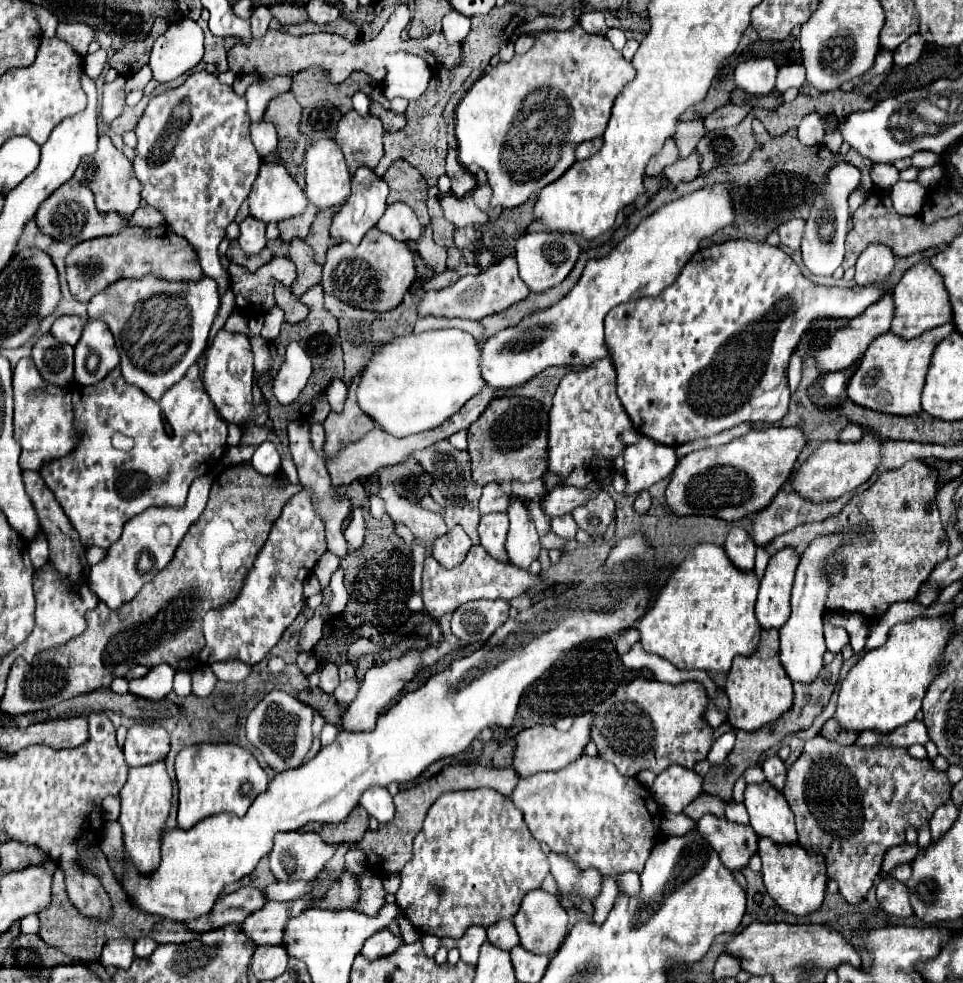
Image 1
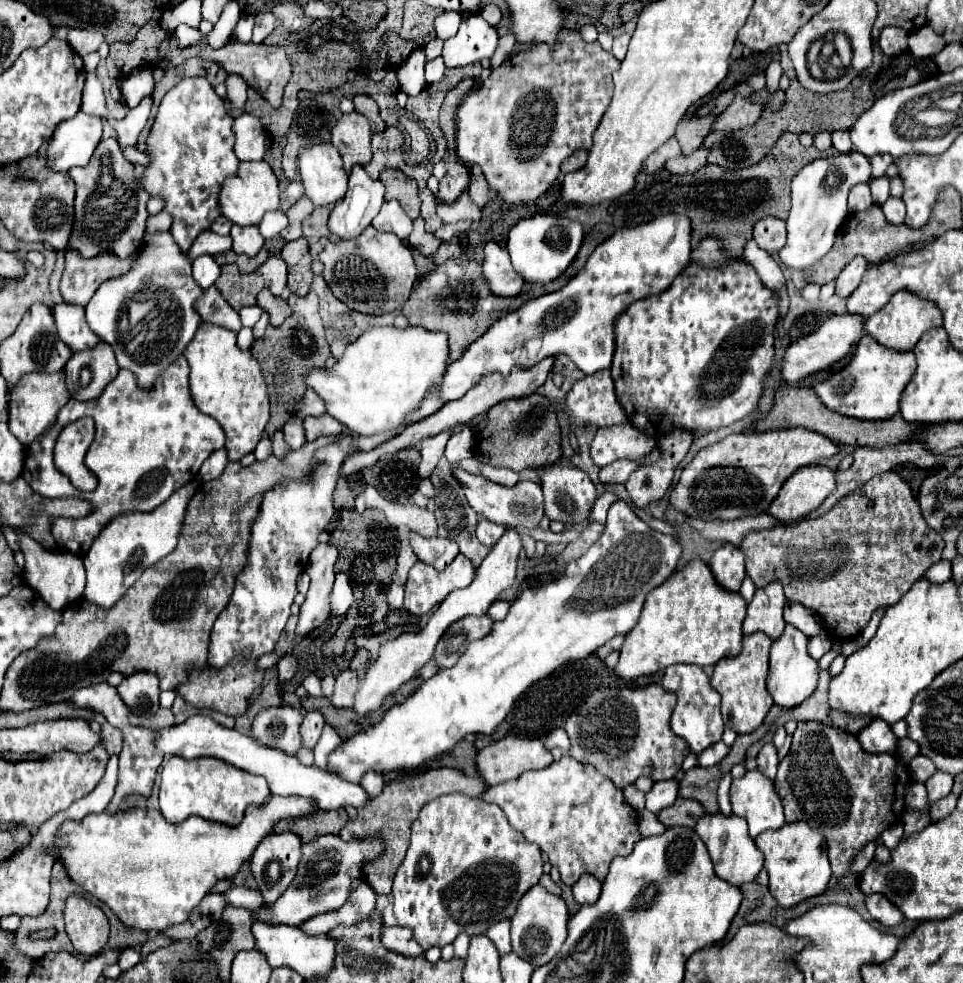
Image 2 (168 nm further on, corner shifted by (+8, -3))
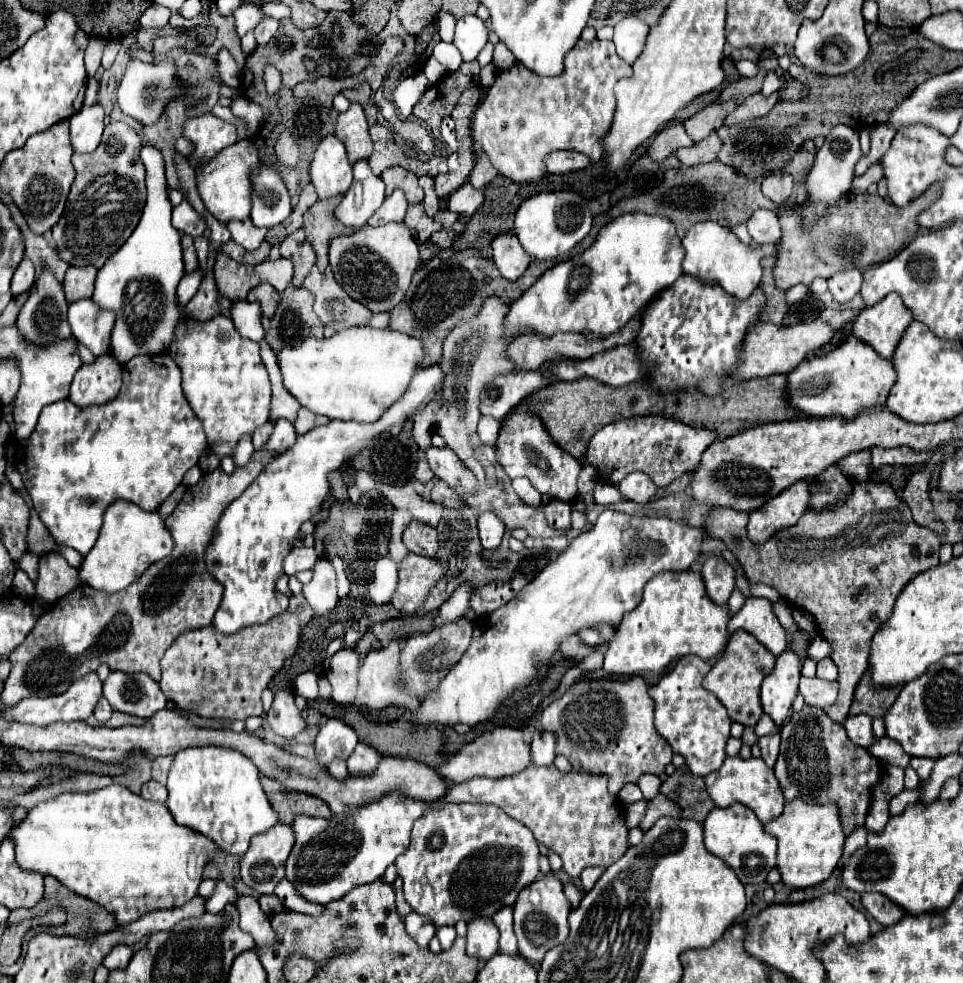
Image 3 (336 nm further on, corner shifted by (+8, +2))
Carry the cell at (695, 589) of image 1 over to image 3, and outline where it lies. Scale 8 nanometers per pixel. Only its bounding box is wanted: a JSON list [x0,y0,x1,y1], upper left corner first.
[603,572,731,674]

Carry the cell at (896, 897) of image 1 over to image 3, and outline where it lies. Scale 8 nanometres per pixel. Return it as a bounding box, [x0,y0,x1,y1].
[861,892,903,926]

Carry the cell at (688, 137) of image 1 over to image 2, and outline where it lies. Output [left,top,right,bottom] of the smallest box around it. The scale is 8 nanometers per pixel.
[675,115,715,155]

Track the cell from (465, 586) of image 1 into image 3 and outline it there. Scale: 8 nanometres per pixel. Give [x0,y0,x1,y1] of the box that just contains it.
[391,554,449,614]

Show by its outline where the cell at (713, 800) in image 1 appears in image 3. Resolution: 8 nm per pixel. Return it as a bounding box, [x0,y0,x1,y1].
[641,794,681,830]

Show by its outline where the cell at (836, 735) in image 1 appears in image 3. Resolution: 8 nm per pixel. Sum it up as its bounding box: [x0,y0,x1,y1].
[849,674,899,718]

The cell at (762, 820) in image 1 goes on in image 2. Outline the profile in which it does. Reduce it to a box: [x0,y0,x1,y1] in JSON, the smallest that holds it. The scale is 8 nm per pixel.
[729,769,785,837]

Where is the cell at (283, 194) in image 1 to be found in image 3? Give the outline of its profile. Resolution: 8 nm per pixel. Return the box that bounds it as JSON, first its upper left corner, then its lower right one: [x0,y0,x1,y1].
[197,140,261,222]

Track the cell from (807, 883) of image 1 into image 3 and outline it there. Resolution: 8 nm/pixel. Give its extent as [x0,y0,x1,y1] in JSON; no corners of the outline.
[763,802,845,888]

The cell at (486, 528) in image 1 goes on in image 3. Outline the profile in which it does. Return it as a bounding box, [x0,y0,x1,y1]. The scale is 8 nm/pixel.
[479,512,505,548]

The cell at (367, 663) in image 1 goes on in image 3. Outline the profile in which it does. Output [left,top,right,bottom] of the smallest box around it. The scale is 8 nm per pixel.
[355,630,377,660]

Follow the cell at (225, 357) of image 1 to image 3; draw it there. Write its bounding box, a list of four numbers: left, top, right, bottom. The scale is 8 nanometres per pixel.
[169,316,271,460]

